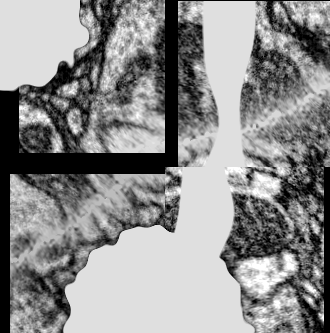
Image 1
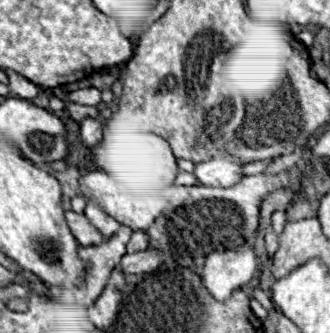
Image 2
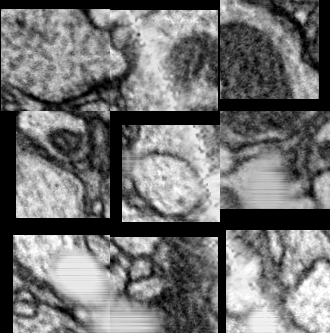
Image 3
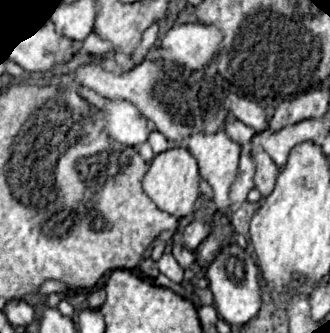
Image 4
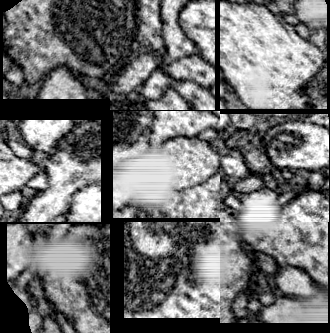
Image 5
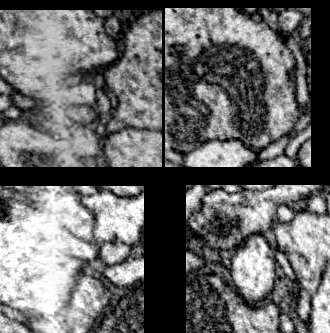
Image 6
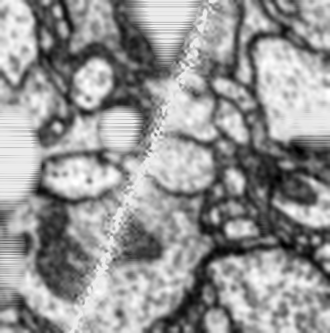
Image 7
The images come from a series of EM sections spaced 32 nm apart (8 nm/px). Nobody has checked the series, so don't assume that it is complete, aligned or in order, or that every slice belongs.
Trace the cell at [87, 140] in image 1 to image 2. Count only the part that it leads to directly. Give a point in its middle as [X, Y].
[206, 78]

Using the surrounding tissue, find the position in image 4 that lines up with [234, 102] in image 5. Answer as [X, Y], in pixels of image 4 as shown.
[249, 210]

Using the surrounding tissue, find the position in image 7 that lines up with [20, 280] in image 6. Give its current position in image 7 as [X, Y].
[293, 76]

